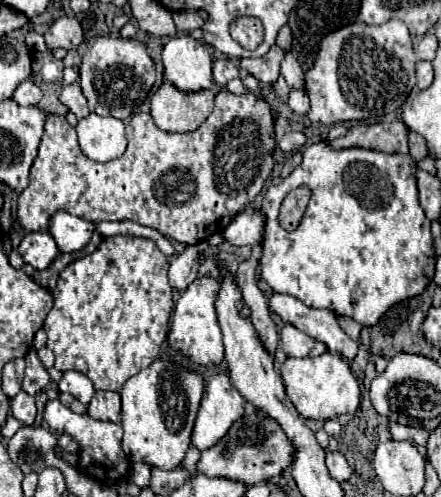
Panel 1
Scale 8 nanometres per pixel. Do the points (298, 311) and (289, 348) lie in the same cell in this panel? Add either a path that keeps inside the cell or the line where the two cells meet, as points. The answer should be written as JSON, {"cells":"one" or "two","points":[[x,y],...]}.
{"cells":"two","points":[[282,324],[291,324],[298,330],[308,334],[310,338],[322,342],[322,344],[327,346],[327,351]]}

